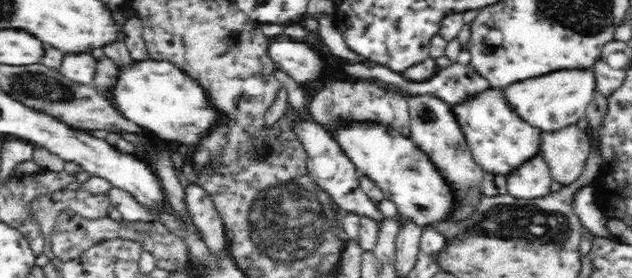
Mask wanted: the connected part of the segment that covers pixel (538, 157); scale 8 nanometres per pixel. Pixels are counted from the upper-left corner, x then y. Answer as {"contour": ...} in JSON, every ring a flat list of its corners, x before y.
{"contour":[[540,150,506,171,504,176,507,192,521,199,549,194,553,181,545,156]]}

